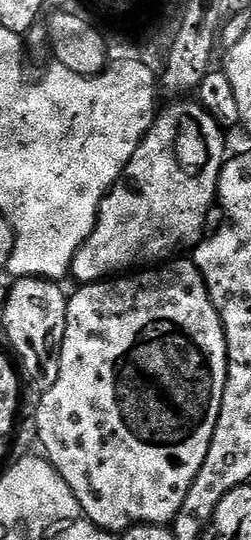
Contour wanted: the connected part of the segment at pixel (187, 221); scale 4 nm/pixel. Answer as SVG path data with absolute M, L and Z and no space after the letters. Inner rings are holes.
M182 97L170 101L166 108L155 114L154 123L142 139L142 144L132 153L132 161L122 170L118 182L110 188L98 210L98 223L86 244L76 253L70 266L70 275L75 284L101 283L107 277L130 273L147 265L158 265L169 260L181 247L193 248L202 242L207 230L206 218L210 206L215 206L218 193L218 178L222 164L228 158L223 128L218 126L202 108L201 103Z

